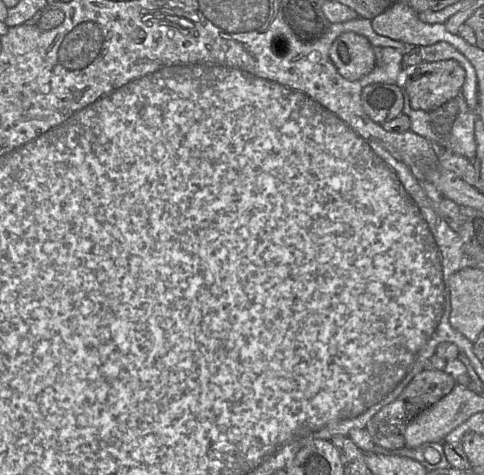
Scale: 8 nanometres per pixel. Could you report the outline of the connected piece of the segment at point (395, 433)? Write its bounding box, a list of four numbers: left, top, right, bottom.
[365,369,456,450]

